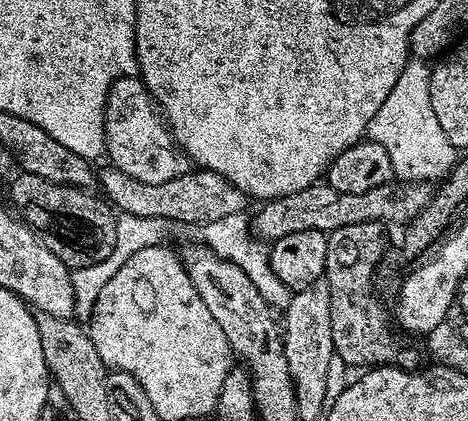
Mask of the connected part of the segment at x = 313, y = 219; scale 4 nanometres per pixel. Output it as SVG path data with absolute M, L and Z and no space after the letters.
M401 181L368 189L368 193L340 193L329 185L315 185L300 189L300 193L288 193L279 199L263 202L258 216L253 216L252 231L260 240L273 241L288 233L300 233L300 229L316 229L329 233L345 226L359 225L360 222L405 225L425 209L430 202L430 196L431 192L425 186Z

